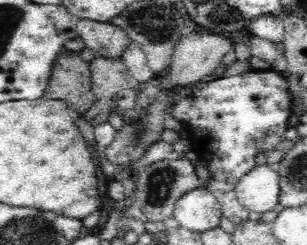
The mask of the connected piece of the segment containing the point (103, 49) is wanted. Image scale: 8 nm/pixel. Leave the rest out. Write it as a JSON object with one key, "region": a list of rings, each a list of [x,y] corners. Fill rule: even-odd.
{"region":[[[79,19],[77,31],[84,46],[104,58],[121,59],[130,45],[128,33],[108,22]]]}

